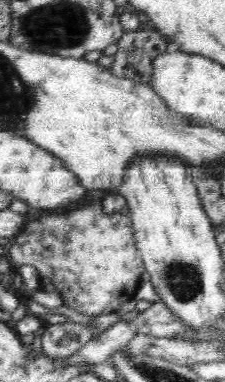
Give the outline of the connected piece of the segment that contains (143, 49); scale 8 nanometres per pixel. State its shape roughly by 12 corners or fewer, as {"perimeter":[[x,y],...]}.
{"perimeter":[[143,24],[124,32],[109,71],[148,85],[154,59],[171,50]]}

